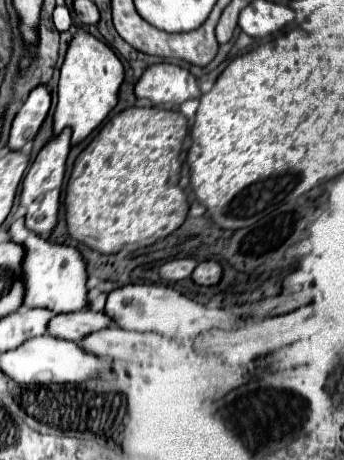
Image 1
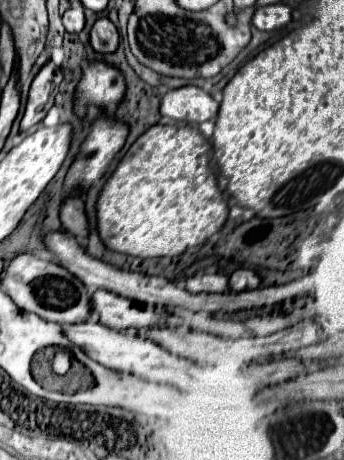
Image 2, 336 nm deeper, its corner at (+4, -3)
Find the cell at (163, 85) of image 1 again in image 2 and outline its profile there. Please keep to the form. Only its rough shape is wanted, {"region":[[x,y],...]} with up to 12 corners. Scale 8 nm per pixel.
{"region":[[199,86],[169,90],[161,116],[201,124],[219,104]]}

